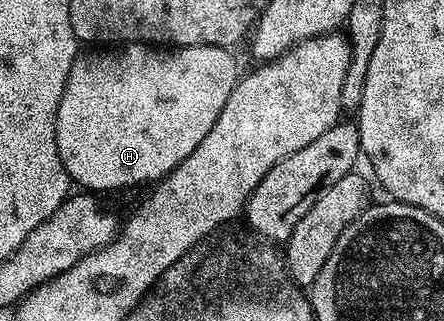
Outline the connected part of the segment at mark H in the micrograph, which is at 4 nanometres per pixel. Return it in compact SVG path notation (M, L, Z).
M130 43L117 46L115 49L96 49L93 55L81 54L76 64L70 69L70 77L66 81L66 89L62 93L62 101L58 105L58 117L56 118L56 144L58 145L58 157L62 157L62 165L66 169L69 180L76 183L77 188L88 193L101 193L100 191L120 191L123 187L136 187L139 183L155 185L175 169L198 145L202 145L202 137L214 129L230 93L236 87L238 74L236 75L236 59L233 52L226 47L176 47L175 49L161 49L156 45L142 43Z

